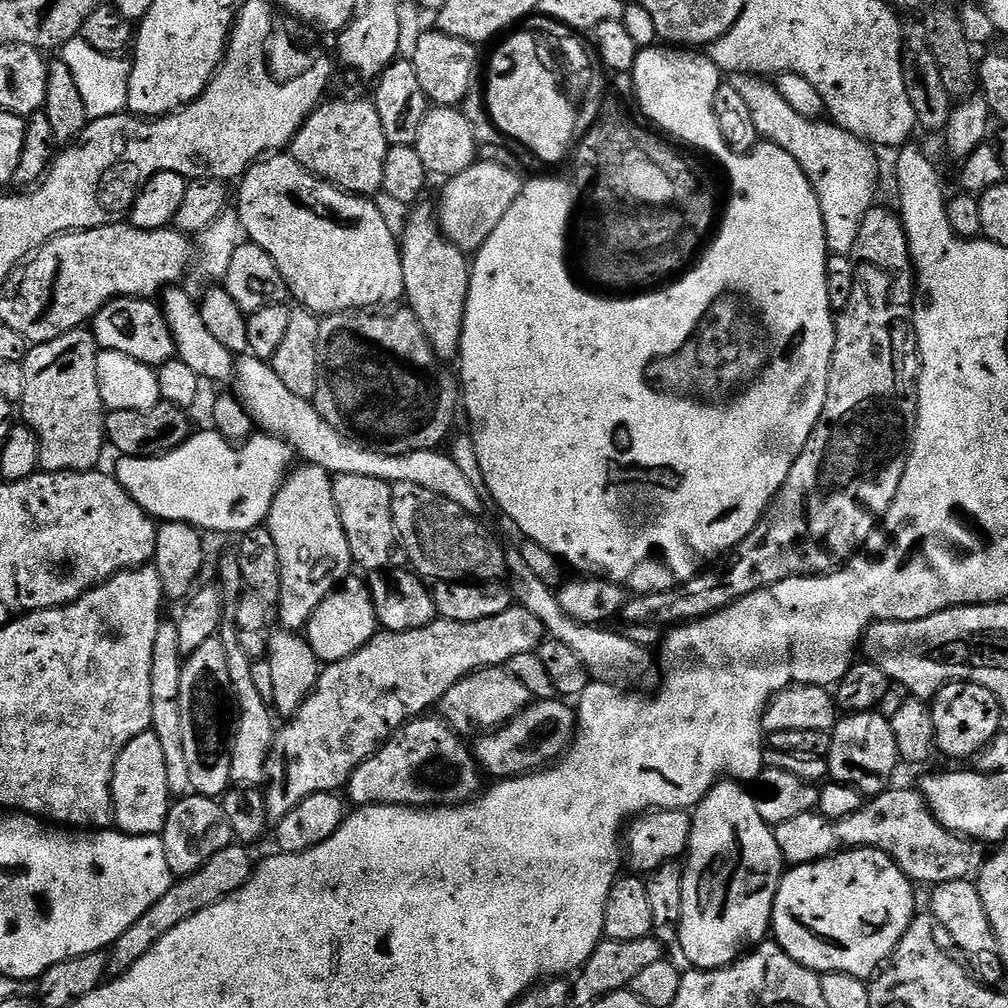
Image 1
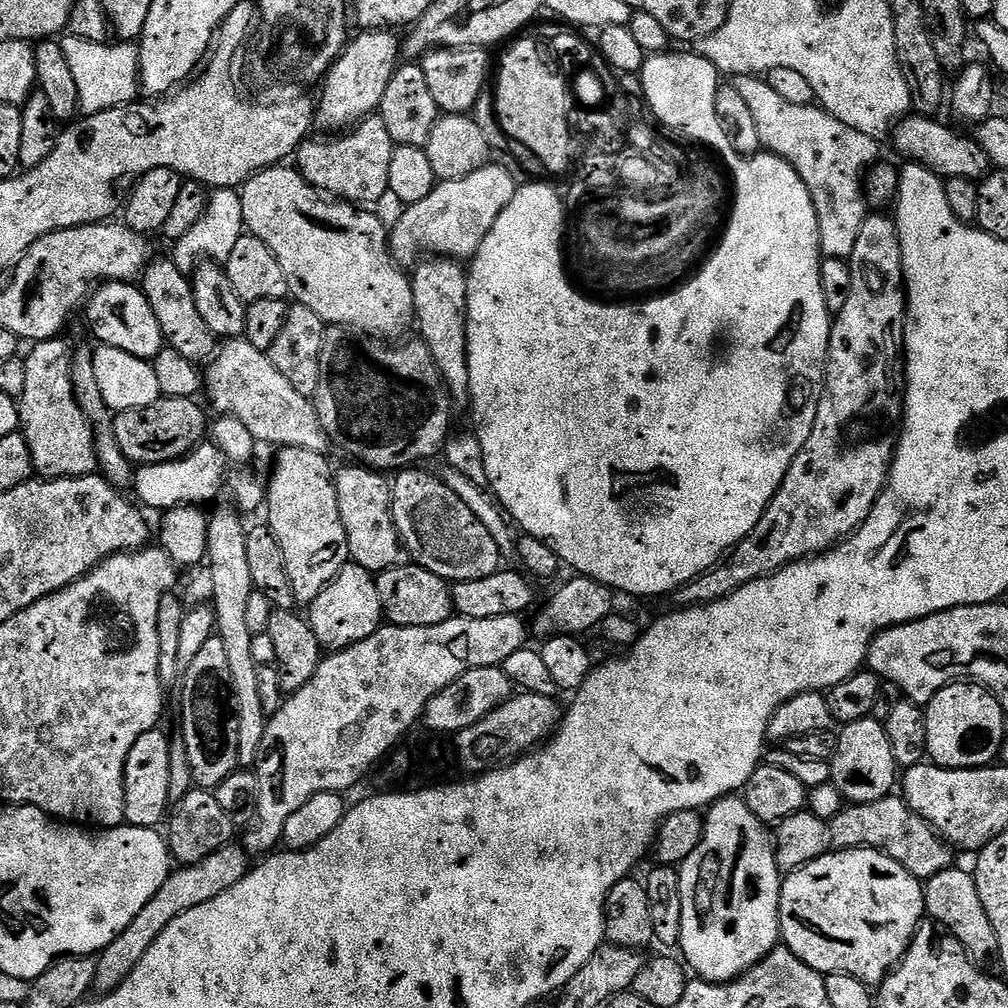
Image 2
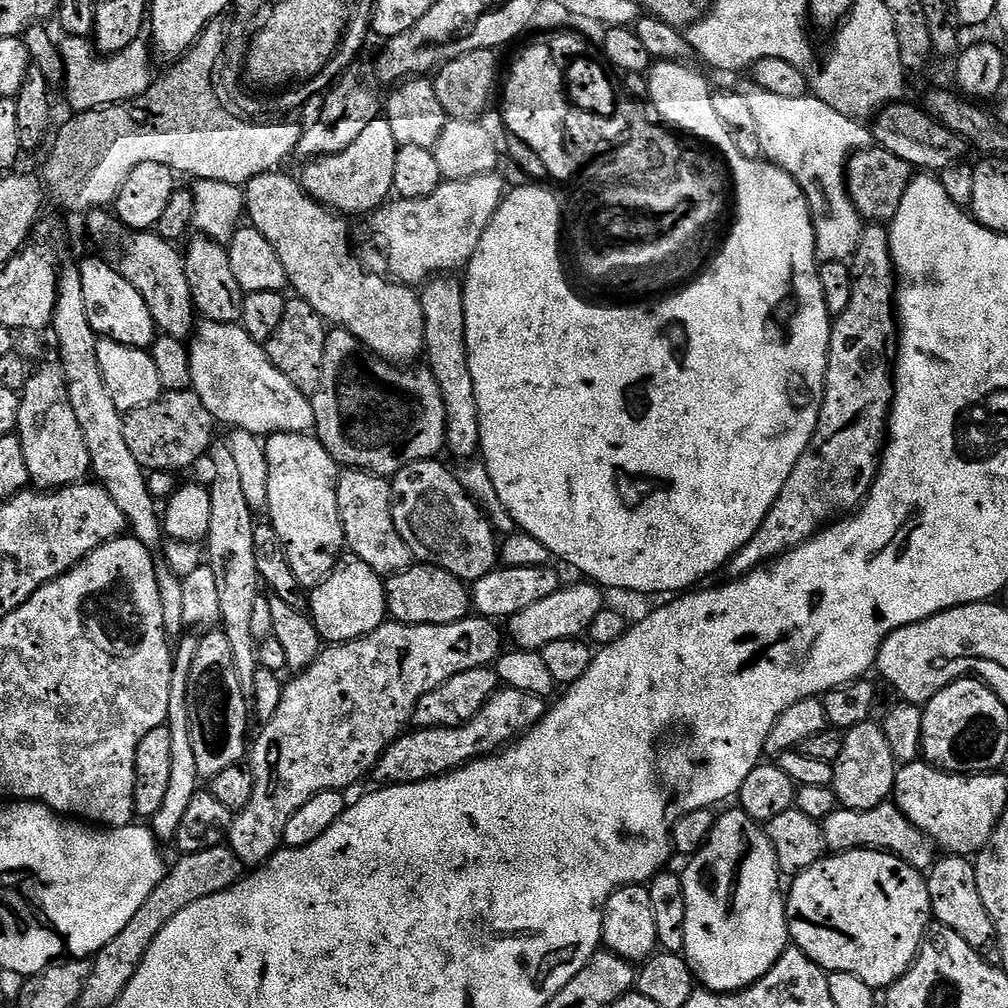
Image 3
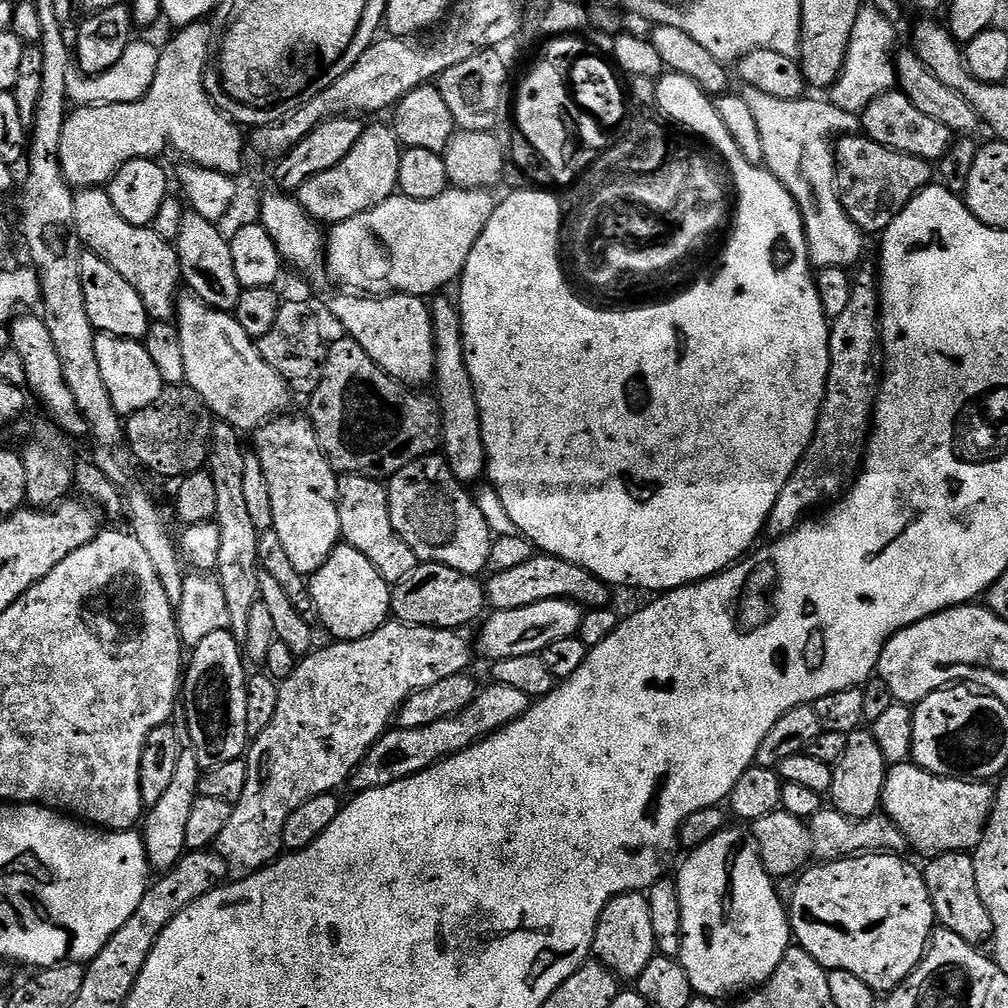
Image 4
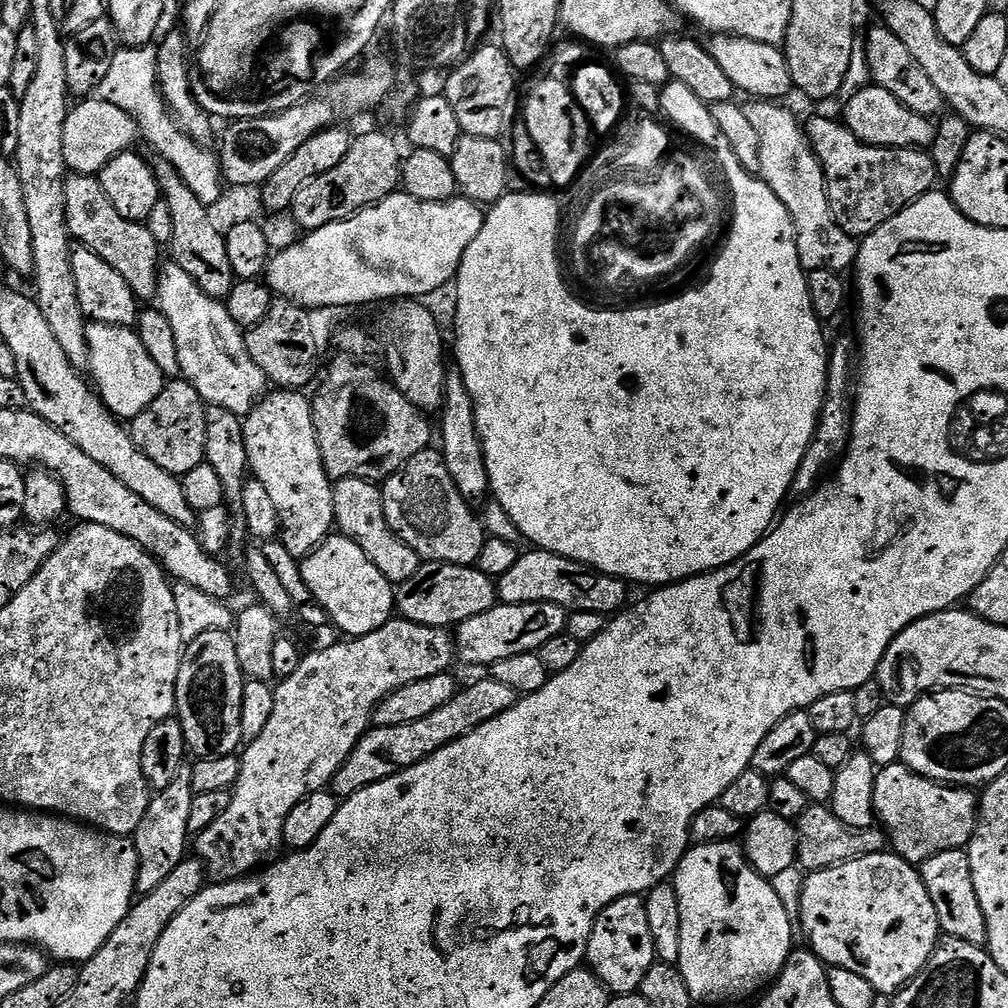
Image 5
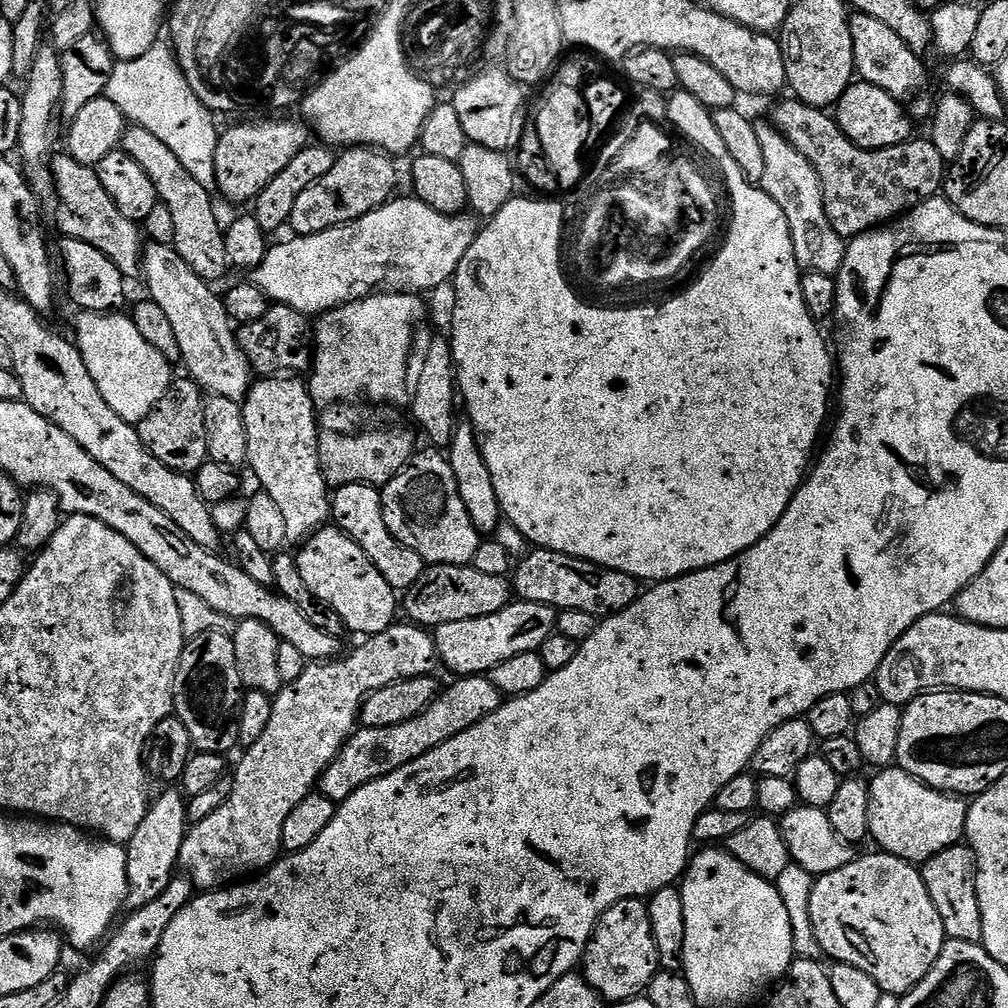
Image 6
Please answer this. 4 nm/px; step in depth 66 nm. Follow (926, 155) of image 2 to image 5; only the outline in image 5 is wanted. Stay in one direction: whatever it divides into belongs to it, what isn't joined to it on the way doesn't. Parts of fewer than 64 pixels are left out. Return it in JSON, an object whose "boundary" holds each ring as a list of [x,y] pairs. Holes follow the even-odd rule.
{"boundary":[[[869,86],[858,90],[858,94],[847,97],[842,122],[863,144],[879,148],[931,149],[936,137],[936,124],[929,117],[910,110],[890,90]]]}

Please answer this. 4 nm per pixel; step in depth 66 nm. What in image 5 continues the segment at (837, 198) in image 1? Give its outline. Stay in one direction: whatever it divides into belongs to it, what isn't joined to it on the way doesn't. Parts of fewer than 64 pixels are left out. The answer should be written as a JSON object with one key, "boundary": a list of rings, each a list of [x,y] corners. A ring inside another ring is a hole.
{"boundary":[[[755,98],[749,99],[747,103],[743,105],[744,113],[758,133],[758,142],[762,142],[762,150],[758,153],[762,157],[762,166],[758,176],[766,182],[766,186],[770,186],[770,190],[774,190],[794,222],[800,265],[804,267],[805,273],[814,270],[847,273],[847,268],[849,271],[856,263],[858,240],[846,234],[842,226],[838,226],[830,210],[828,182],[824,178],[820,160],[808,141],[805,125],[799,124],[795,114],[783,108],[783,103]]]}

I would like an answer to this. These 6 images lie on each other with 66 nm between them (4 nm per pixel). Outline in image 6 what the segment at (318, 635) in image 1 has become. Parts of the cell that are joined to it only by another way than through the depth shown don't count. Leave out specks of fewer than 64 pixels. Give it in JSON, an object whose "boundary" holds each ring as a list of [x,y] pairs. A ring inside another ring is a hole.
{"boundary":[[[335,526],[318,529],[303,541],[301,552],[295,553],[298,570],[319,600],[326,602],[349,633],[361,632],[361,637],[371,638],[392,627],[397,619],[398,592],[374,566],[371,555],[358,546],[358,542]],[[396,616],[396,617],[395,617]]]}

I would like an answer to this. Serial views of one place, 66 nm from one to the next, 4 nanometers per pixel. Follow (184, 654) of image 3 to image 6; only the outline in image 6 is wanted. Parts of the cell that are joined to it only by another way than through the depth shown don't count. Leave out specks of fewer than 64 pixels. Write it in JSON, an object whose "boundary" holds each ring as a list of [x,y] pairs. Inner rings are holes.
{"boundary":[[[164,790],[160,797],[153,799],[148,805],[146,818],[138,830],[134,830],[134,838],[127,842],[126,876],[128,878],[128,899],[126,908],[129,913],[154,902],[159,898],[166,886],[170,886],[172,877],[177,875],[180,863],[180,851],[184,835],[190,827],[188,823],[188,800],[183,791]]]}

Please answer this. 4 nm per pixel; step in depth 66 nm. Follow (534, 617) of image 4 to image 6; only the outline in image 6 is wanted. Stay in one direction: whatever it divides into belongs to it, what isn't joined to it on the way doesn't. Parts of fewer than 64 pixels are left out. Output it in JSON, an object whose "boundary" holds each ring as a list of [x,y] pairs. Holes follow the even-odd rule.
{"boundary":[[[513,602],[498,614],[486,614],[486,618],[470,618],[466,622],[446,622],[434,629],[436,655],[457,677],[487,674],[498,662],[514,658],[514,654],[539,652],[542,642],[550,638],[558,628],[557,609],[545,604]]]}

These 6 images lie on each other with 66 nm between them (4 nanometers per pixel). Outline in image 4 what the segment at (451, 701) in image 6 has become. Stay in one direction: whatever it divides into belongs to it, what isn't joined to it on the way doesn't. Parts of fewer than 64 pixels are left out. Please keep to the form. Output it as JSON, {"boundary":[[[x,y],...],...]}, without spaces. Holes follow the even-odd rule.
{"boundary":[[[495,682],[489,685],[489,688],[481,687],[474,702],[470,702],[470,706],[466,706],[466,710],[456,716],[430,722],[430,726],[418,726],[414,730],[393,727],[385,732],[378,742],[374,742],[374,746],[370,746],[366,758],[362,758],[362,762],[352,771],[351,791],[365,792],[378,786],[390,786],[390,782],[398,782],[402,778],[410,778],[440,763],[447,756],[458,754],[470,745],[486,739],[490,734],[526,714],[530,697],[522,694],[522,690],[513,690],[511,686],[502,686]]]}

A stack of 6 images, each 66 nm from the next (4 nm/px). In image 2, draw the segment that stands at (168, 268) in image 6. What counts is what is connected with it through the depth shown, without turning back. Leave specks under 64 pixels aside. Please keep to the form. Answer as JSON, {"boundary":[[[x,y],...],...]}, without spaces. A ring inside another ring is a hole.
{"boundary":[[[237,338],[225,341],[216,356],[207,365],[204,390],[221,415],[238,418],[257,443],[276,444],[275,447],[304,448],[325,453],[330,441],[318,418],[316,405],[307,396],[299,394],[270,362],[267,353]]]}

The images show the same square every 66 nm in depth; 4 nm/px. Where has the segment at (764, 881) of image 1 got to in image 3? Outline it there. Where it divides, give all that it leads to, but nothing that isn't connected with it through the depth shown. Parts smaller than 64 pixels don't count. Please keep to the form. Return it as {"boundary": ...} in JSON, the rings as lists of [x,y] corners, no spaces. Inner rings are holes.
{"boundary":[[[733,810],[733,812],[720,812],[716,818],[716,824],[710,830],[703,846],[696,851],[696,855],[687,861],[688,869],[682,872],[684,881],[684,893],[686,894],[686,938],[684,939],[684,951],[682,953],[688,961],[693,977],[707,991],[710,992],[740,992],[743,988],[748,988],[754,982],[758,982],[778,962],[778,958],[790,947],[790,937],[788,934],[788,919],[784,913],[786,903],[785,893],[780,892],[781,870],[776,864],[774,848],[768,838],[768,833],[756,821],[751,820],[746,813]]]}

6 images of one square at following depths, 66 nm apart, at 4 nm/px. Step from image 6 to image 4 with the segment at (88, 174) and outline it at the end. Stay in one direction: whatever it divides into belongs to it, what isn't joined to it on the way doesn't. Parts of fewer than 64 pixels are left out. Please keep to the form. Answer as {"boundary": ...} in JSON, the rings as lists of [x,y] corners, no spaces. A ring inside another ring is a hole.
{"boundary":[[[103,187],[82,188],[75,193],[74,222],[81,245],[102,262],[114,266],[146,306],[149,321],[172,320],[177,315],[177,301],[182,292],[182,273],[173,241],[161,238],[151,226],[130,226],[122,214],[118,214],[110,194]]]}

